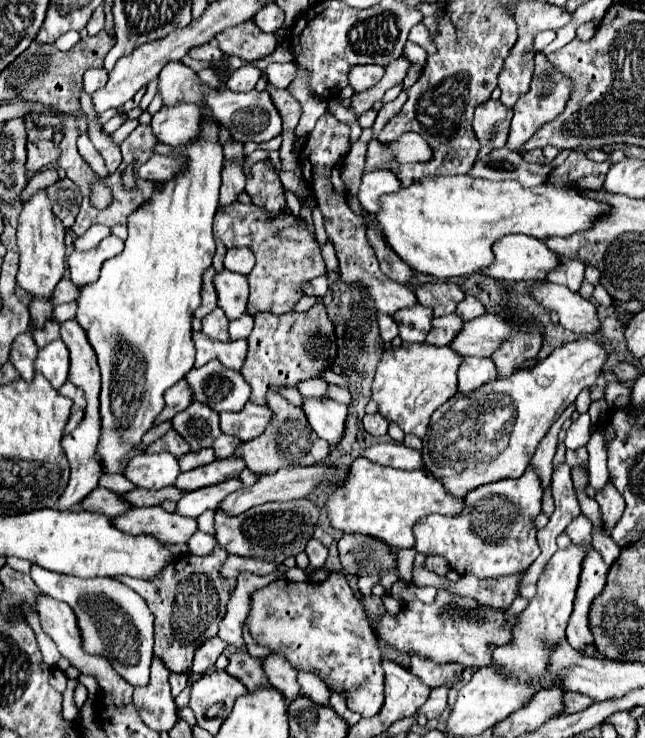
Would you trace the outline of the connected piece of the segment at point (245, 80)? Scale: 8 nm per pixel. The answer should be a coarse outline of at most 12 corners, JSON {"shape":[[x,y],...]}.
{"shape":[[257,66],[237,68],[227,88],[231,92],[249,92],[261,76]]}

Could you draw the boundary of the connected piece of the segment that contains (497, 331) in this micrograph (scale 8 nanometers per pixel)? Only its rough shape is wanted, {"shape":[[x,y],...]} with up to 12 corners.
{"shape":[[483,314],[449,342],[459,356],[489,358],[509,324]]}

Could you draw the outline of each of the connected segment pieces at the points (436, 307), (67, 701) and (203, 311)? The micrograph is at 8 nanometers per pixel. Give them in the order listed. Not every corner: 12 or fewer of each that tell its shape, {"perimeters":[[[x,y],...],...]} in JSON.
{"perimeters":[[[453,282],[423,284],[417,302],[433,316],[453,314],[465,298]],[[77,680],[67,682],[63,692],[63,718],[73,722],[79,714],[73,702]],[[215,268],[203,272],[201,306],[193,312],[203,318],[217,308],[213,288]]]}

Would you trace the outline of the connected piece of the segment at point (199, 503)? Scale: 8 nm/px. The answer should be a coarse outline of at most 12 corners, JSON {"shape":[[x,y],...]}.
{"shape":[[239,478],[187,492],[175,514],[197,518],[215,510],[223,496],[239,490]]}

